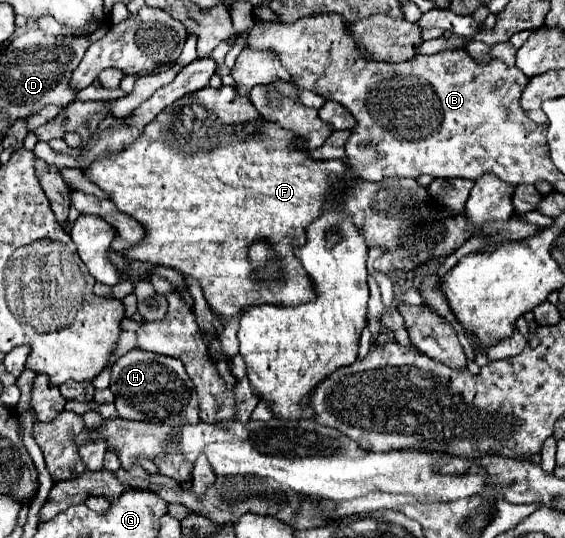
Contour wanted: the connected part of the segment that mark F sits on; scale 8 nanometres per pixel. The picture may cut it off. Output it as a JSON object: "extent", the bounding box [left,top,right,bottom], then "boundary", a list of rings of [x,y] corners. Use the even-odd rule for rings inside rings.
{"extent":[84,87,346,335],"boundary":[[[206,87],[206,89],[200,89],[192,95],[186,95],[178,101],[174,101],[172,105],[168,105],[162,113],[158,113],[154,117],[154,121],[150,121],[144,131],[140,133],[140,137],[130,143],[128,147],[124,147],[122,151],[108,151],[108,153],[102,153],[92,165],[88,165],[84,169],[84,177],[90,179],[94,185],[98,185],[106,195],[108,199],[126,215],[130,215],[132,219],[136,219],[142,227],[144,227],[144,241],[132,245],[126,249],[126,257],[128,259],[134,259],[134,261],[148,261],[148,263],[160,263],[160,265],[168,265],[168,267],[174,267],[176,271],[180,271],[182,275],[192,275],[200,281],[202,285],[202,291],[204,291],[204,298],[209,305],[209,312],[205,312],[204,317],[197,320],[198,325],[203,331],[210,333],[211,335],[219,335],[223,329],[223,323],[221,321],[222,316],[233,316],[234,313],[238,313],[238,309],[244,309],[246,305],[250,303],[278,303],[278,305],[298,305],[298,303],[306,303],[306,301],[312,301],[314,299],[314,289],[310,285],[310,279],[306,277],[302,265],[298,265],[298,261],[294,259],[292,255],[292,247],[294,245],[300,245],[304,239],[304,229],[308,225],[308,221],[314,221],[314,217],[318,217],[320,209],[324,207],[324,197],[326,193],[330,191],[330,185],[328,185],[328,179],[330,177],[340,177],[342,171],[346,169],[346,163],[340,161],[340,159],[332,159],[332,161],[314,161],[306,155],[306,151],[298,149],[292,145],[292,139],[294,139],[294,133],[290,131],[284,131],[282,127],[274,125],[274,123],[268,123],[266,119],[262,119],[258,115],[258,111],[254,109],[254,105],[250,103],[250,99],[246,95],[236,95],[236,89],[234,87],[220,87],[220,89],[212,89],[212,87]],[[256,239],[268,239],[270,243],[276,245],[276,251],[278,255],[282,257],[282,265],[286,269],[286,279],[282,283],[262,283],[262,281],[254,281],[250,277],[250,265],[248,265],[248,259],[246,259],[246,247],[256,241]]]}

